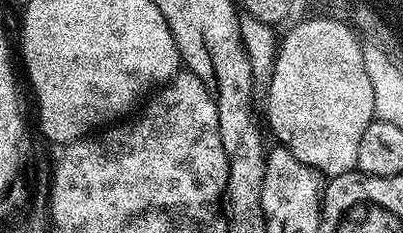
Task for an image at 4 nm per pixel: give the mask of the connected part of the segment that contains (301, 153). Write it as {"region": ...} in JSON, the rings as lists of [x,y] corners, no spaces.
{"region":[[[309,17],[306,21],[301,21],[298,25],[293,25],[286,31],[285,37],[280,38],[277,47],[277,58],[275,59],[275,67],[271,79],[267,83],[269,89],[269,98],[265,101],[265,113],[269,116],[269,125],[267,121],[267,129],[277,136],[276,140],[287,151],[291,151],[291,155],[295,155],[295,159],[299,159],[303,163],[307,163],[307,167],[315,167],[315,171],[321,173],[322,178],[338,177],[344,173],[352,173],[357,169],[357,160],[359,159],[359,142],[363,140],[363,131],[367,131],[367,127],[375,120],[375,91],[371,91],[371,75],[367,75],[367,67],[365,66],[365,49],[363,45],[357,42],[357,37],[344,25],[341,21],[336,21],[333,17]]]}

